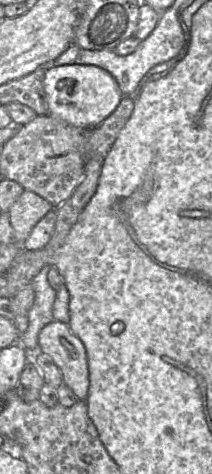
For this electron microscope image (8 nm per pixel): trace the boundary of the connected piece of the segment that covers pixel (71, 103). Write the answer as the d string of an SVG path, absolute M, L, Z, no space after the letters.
M49 65L43 83L48 103L47 115L82 129L99 126L124 97L113 76L93 65Z

